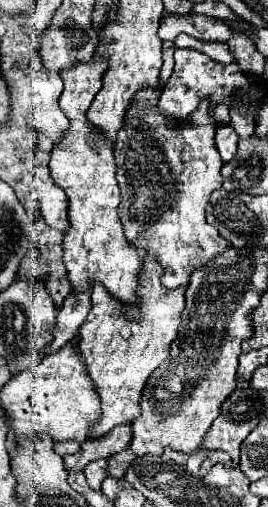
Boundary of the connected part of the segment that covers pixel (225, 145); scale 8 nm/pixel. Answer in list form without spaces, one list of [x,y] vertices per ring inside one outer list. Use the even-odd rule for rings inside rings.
[[[228,125],[218,127],[218,131],[216,131],[216,147],[218,147],[220,157],[222,157],[224,163],[230,161],[230,157],[234,157],[236,145],[238,145],[236,131],[232,127],[228,127]]]

